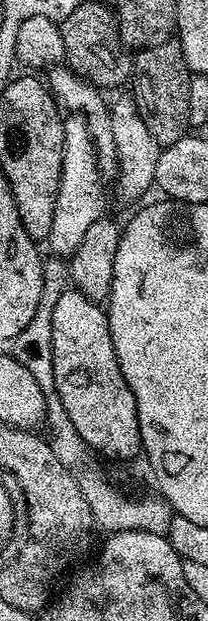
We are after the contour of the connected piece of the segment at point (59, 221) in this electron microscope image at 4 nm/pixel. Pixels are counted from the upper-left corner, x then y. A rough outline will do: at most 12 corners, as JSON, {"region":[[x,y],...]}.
{"region":[[64,117],[63,170],[47,247],[72,254],[106,215],[85,117]]}

